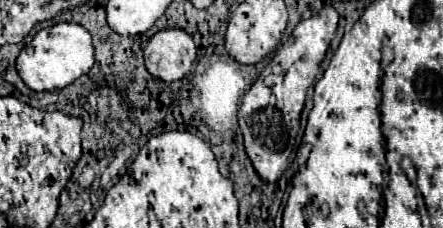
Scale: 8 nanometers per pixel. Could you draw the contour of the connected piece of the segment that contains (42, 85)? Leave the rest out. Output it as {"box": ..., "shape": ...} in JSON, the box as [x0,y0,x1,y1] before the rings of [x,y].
{"box":[17,22,95,90],"shape":[[[61,22],[39,30],[17,56],[17,74],[31,90],[61,90],[79,76],[87,74],[95,64],[91,34],[75,22]]]}

